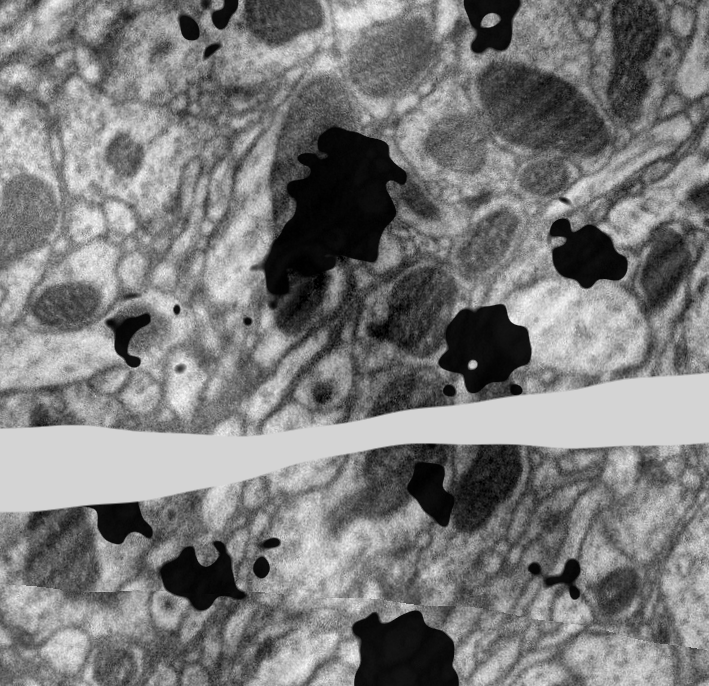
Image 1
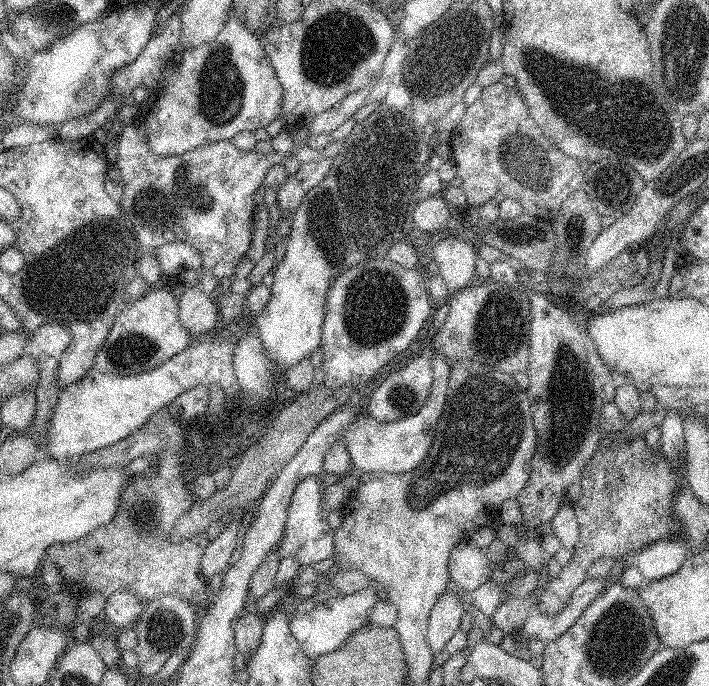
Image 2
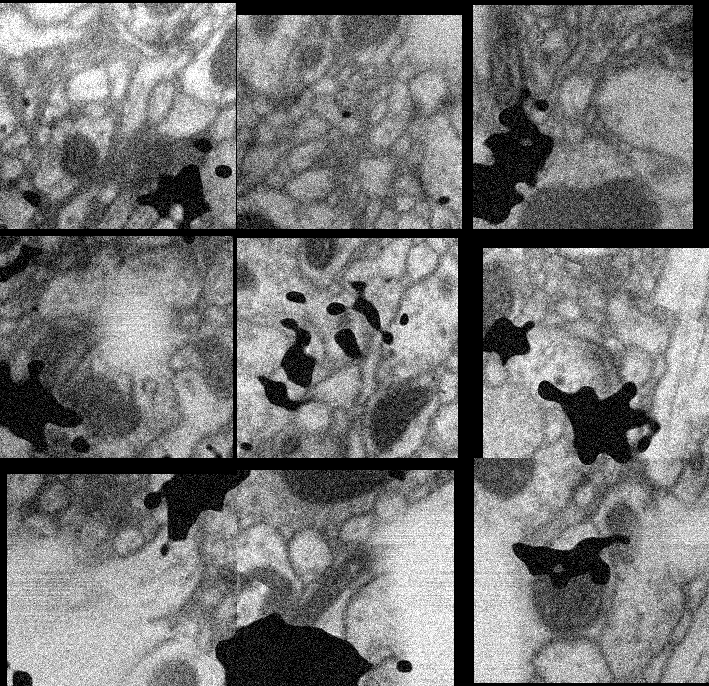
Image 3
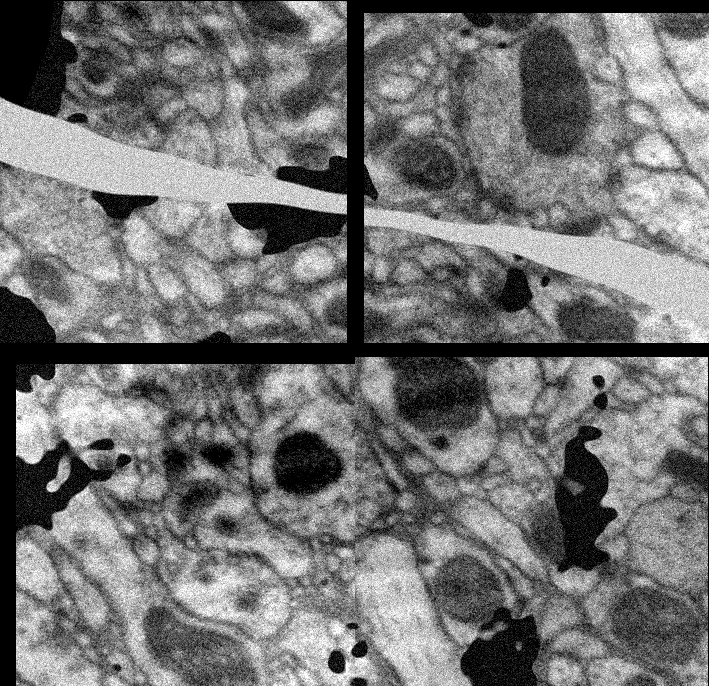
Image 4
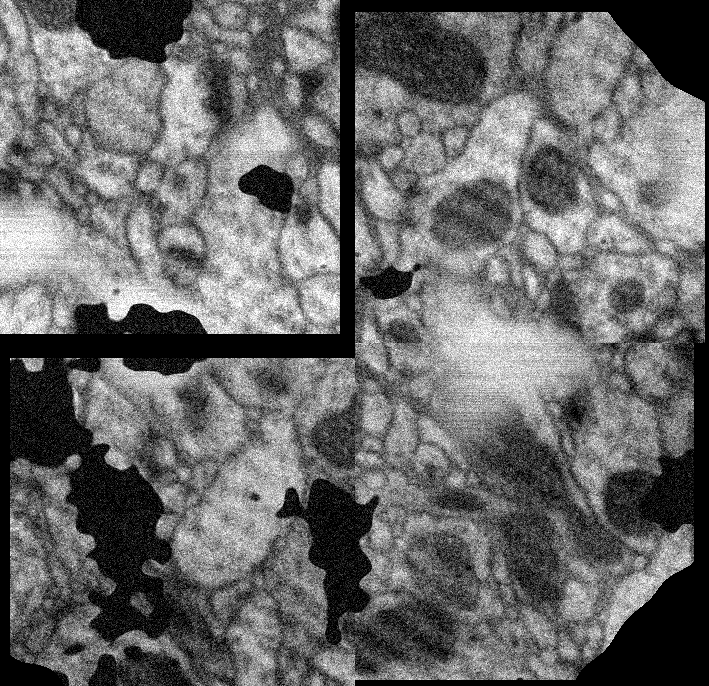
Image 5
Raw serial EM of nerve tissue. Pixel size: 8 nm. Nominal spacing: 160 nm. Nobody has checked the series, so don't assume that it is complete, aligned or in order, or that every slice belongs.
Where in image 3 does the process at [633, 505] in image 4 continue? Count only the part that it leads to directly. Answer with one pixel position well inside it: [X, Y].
[566, 373]

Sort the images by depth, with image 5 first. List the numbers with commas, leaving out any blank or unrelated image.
5, 1, 2, 3, 4

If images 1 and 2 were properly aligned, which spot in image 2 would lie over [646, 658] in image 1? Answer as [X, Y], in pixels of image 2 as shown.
[701, 597]

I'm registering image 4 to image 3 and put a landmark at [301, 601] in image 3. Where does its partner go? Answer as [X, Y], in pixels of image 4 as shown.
[691, 160]

